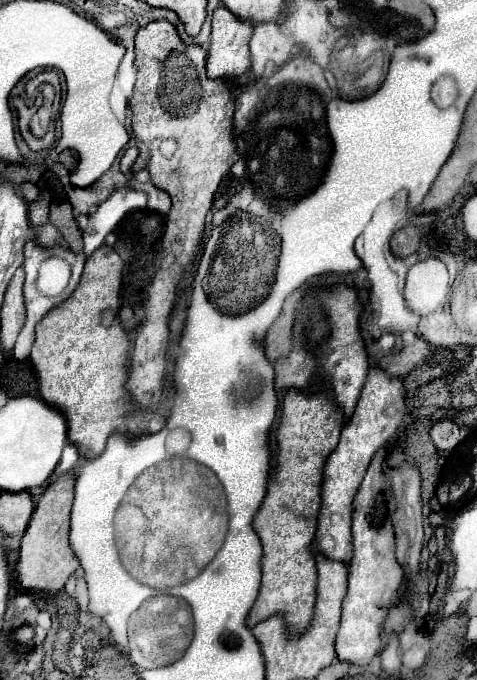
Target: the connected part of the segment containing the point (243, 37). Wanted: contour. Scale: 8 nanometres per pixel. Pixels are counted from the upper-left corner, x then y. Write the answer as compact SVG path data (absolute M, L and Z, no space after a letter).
M218 8L212 16L212 38L206 58L208 78L240 78L250 70L250 38L252 24L238 22L226 8Z

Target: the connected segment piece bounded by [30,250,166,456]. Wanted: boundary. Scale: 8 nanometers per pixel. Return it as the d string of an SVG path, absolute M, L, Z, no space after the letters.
M96 250L86 260L82 278L72 296L58 308L52 308L36 324L36 342L30 354L38 372L40 396L68 414L68 438L72 444L94 452L94 456L104 452L110 434L134 438L160 432L166 424L158 412L136 410L124 390L130 340L118 316L122 270L124 262L118 254L112 250Z

